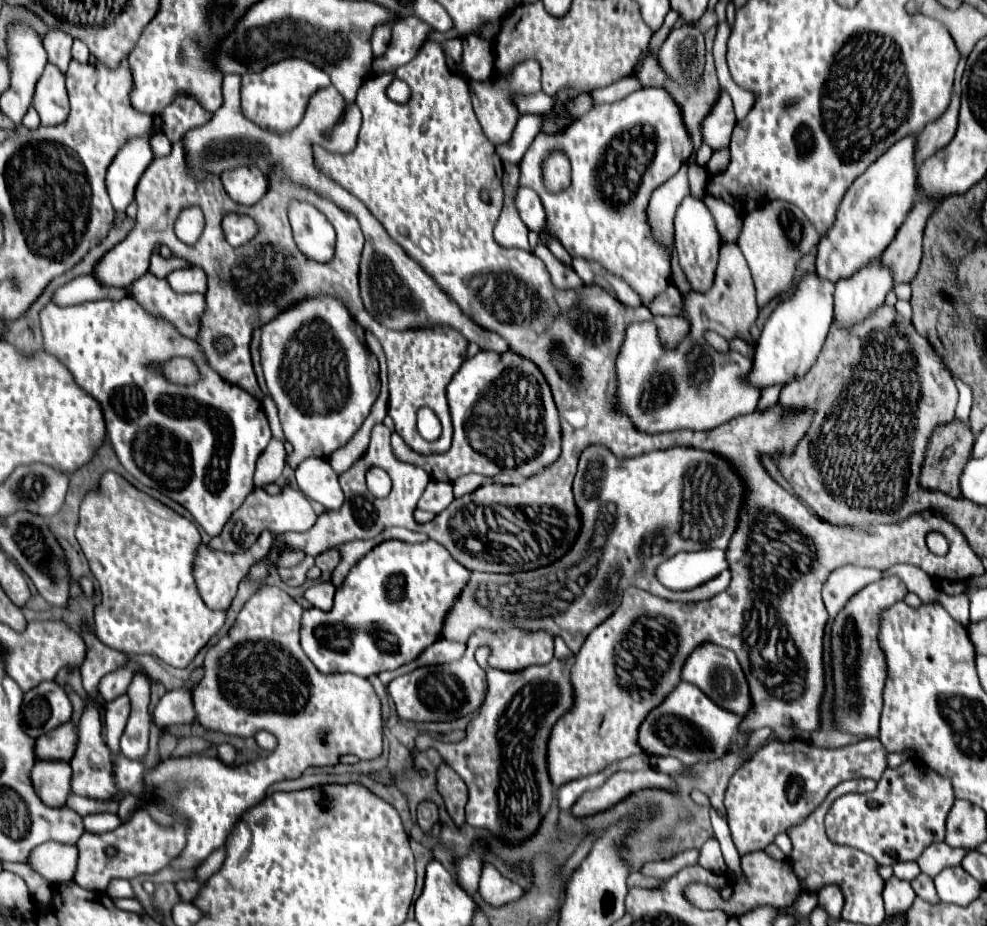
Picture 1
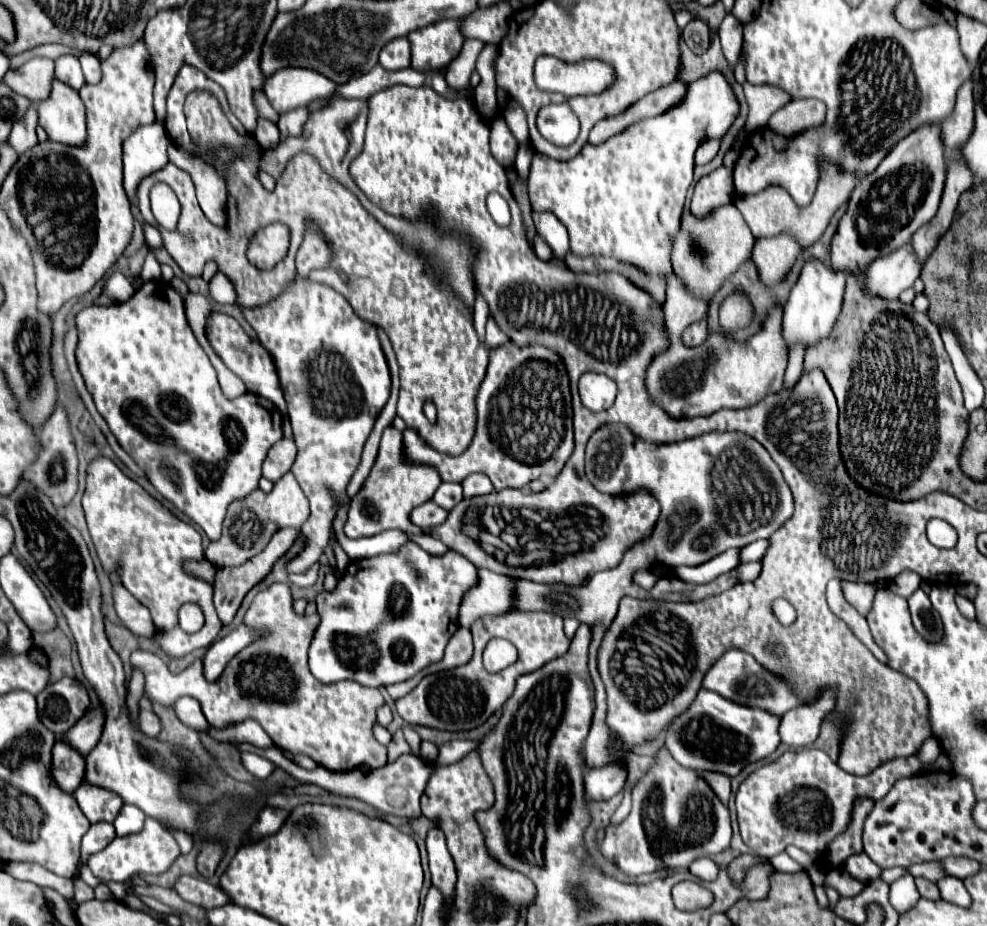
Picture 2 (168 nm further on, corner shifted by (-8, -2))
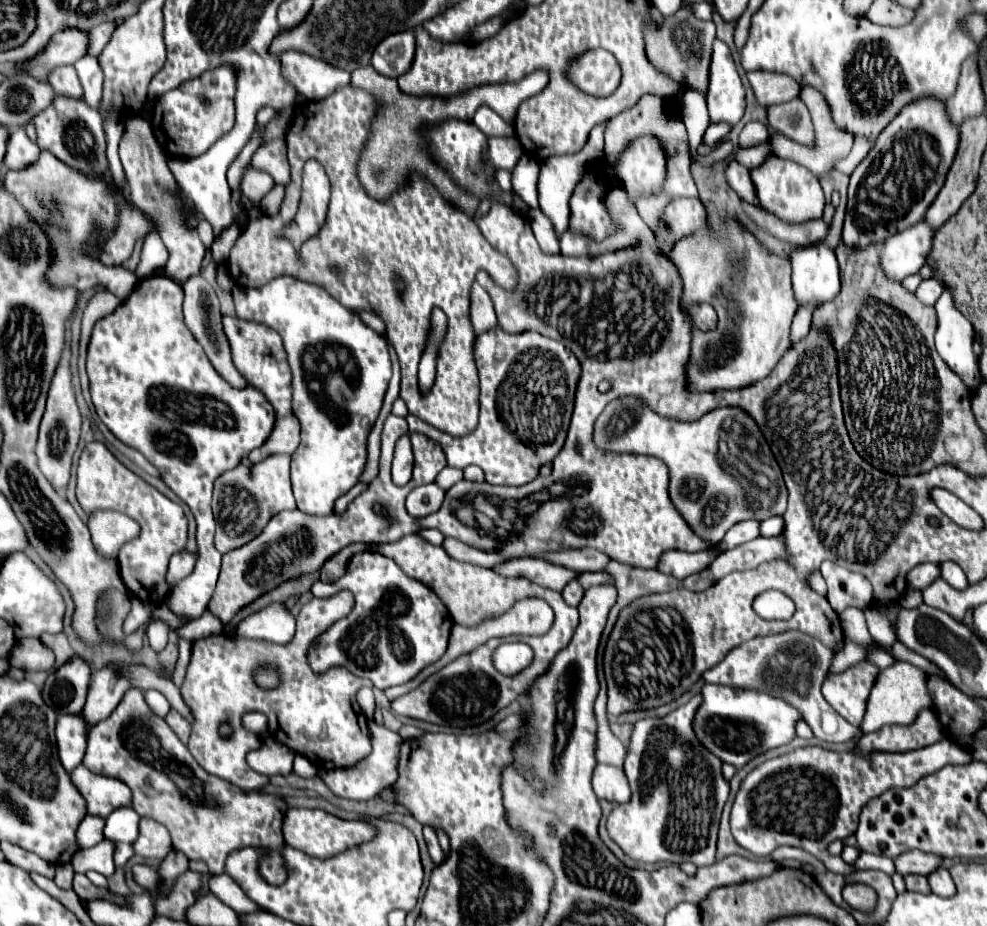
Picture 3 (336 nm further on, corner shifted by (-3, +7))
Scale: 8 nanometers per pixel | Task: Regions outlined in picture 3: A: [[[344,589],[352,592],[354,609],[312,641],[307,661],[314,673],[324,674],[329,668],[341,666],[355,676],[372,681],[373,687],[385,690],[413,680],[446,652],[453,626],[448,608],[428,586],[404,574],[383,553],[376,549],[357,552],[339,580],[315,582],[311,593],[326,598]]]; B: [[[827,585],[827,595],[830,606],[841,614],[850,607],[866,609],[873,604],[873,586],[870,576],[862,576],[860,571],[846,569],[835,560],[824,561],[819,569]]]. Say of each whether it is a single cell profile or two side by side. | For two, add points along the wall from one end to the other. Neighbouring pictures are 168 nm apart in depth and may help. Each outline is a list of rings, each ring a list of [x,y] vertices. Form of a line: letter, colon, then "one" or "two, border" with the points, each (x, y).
A: one
B: one

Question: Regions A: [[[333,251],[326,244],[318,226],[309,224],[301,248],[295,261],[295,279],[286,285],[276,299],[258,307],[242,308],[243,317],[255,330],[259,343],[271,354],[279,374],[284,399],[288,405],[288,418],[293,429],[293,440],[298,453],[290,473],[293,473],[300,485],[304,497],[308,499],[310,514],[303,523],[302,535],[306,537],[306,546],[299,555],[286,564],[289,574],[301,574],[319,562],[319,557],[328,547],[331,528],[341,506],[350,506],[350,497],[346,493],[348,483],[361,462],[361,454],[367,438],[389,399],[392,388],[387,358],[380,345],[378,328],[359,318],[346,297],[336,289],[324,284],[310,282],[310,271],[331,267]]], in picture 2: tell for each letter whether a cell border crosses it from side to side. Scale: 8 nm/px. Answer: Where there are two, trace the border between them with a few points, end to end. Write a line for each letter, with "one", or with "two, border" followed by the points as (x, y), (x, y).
A: one

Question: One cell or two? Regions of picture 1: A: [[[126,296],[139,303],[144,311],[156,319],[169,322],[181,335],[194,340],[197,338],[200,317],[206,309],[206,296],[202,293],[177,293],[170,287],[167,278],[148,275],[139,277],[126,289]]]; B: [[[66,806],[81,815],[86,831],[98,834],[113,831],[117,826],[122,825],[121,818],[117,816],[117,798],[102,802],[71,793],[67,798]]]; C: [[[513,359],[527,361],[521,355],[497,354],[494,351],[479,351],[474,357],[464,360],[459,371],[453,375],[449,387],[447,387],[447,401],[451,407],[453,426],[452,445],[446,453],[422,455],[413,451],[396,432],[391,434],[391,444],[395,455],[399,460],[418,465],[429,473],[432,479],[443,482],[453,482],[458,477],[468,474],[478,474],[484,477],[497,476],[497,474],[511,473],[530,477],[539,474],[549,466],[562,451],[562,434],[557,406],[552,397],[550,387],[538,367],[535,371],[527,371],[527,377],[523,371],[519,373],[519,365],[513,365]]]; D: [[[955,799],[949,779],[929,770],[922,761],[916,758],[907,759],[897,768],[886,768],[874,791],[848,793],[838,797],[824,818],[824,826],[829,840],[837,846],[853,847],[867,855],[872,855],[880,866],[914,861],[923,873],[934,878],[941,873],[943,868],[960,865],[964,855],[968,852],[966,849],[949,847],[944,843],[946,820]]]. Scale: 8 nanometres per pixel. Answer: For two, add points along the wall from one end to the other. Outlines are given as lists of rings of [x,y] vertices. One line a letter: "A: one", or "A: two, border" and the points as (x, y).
A: one
B: two, border (116, 814), (109, 811), (100, 811), (90, 812), (82, 817)
C: one
D: two, border (943, 842), (933, 842), (916, 859), (916, 862)

